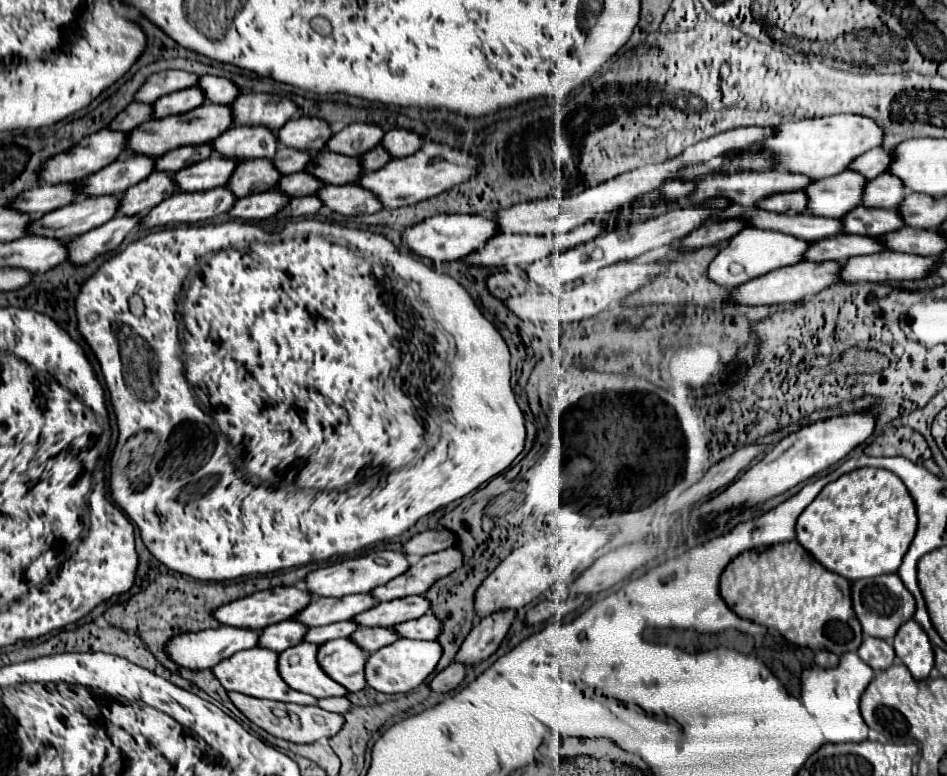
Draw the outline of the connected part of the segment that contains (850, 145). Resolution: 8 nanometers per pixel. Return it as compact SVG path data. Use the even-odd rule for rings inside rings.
M838 113L838 115L820 117L820 119L800 119L800 121L778 125L776 129L778 129L778 137L770 137L770 141L766 141L766 145L760 149L768 149L768 151L776 153L776 169L804 173L812 179L832 177L832 175L846 171L848 165L856 157L864 155L866 151L870 151L874 147L882 147L882 141L884 141L884 129L874 119L864 117L864 115L854 115L854 113Z

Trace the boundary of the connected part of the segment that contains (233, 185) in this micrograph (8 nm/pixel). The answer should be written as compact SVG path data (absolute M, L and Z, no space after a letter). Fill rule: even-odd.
M272 159L258 161L242 161L234 175L230 177L228 187L238 193L238 197L246 197L252 193L262 193L278 187L282 173L274 167Z

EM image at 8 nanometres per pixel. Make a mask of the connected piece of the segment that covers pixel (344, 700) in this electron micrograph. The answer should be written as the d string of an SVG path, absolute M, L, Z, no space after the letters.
M332 697L332 699L320 699L318 705L326 711L334 711L334 713L348 713L354 705L348 697Z

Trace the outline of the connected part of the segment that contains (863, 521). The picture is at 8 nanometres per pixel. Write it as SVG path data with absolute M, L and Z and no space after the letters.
M858 469L828 483L796 525L798 543L826 569L850 581L896 573L916 535L916 505L906 485L884 469Z

